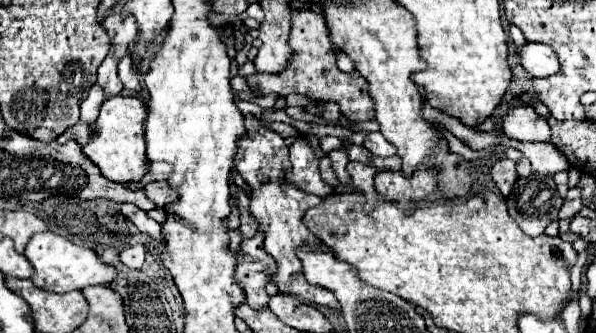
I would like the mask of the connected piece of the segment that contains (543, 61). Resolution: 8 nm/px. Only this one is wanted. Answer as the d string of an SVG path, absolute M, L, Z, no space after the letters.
M525 44L521 50L521 64L535 78L547 78L559 70L557 54L545 44Z

